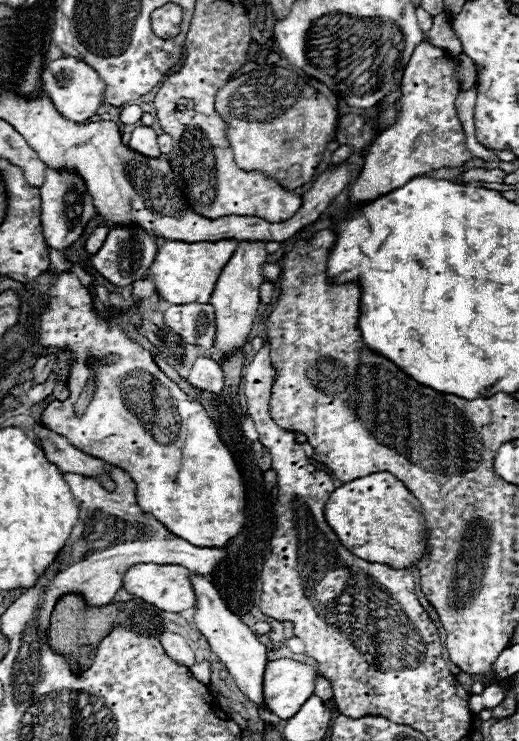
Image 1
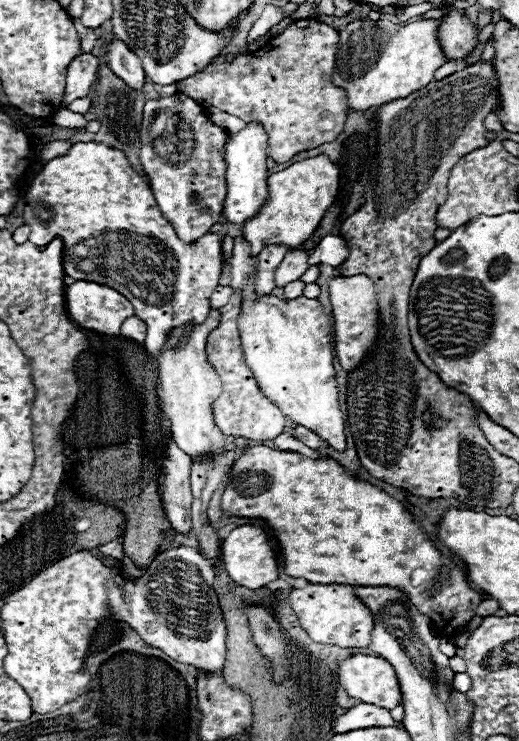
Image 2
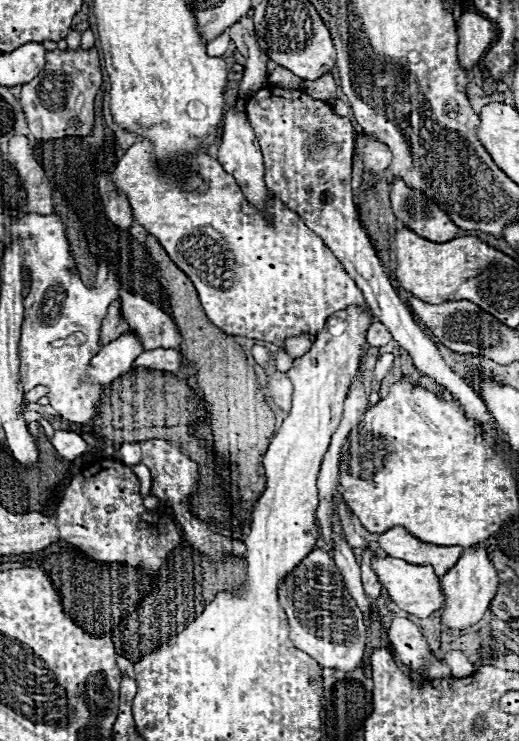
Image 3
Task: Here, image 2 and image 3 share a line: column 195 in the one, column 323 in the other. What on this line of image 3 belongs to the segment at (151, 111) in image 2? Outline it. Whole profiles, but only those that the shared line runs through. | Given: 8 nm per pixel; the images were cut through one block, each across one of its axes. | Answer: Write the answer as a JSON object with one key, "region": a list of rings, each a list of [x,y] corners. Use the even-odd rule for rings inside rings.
{"region":[[[266,86],[258,90],[246,104],[246,116],[262,148],[266,188],[274,196],[278,196],[288,208],[292,208],[306,222],[306,226],[324,240],[324,244],[344,264],[348,274],[362,290],[372,314],[388,326],[400,348],[408,350],[416,368],[422,374],[434,378],[444,388],[448,388],[452,396],[460,400],[460,406],[464,408],[468,418],[478,420],[482,428],[490,428],[492,416],[486,412],[484,402],[464,380],[460,380],[460,376],[456,376],[444,364],[436,346],[412,320],[408,308],[400,302],[386,272],[382,270],[378,254],[372,248],[366,230],[358,220],[358,210],[350,186],[356,138],[350,120],[338,116],[332,110],[332,106],[324,100],[312,98],[302,90],[288,90],[278,86]]]}

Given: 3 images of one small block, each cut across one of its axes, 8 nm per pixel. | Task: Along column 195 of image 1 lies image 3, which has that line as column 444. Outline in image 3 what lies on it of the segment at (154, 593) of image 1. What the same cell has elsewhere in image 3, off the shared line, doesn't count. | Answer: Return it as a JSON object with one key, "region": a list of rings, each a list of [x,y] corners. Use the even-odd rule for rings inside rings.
{"region":[[[386,556],[386,558],[376,558],[374,568],[376,568],[376,574],[378,574],[382,586],[388,590],[390,598],[404,612],[414,614],[418,618],[426,618],[432,612],[444,608],[446,598],[444,598],[444,592],[442,592],[442,584],[440,584],[440,578],[434,574],[434,568],[430,564],[424,564],[424,566],[422,564],[410,564],[410,562]]]}

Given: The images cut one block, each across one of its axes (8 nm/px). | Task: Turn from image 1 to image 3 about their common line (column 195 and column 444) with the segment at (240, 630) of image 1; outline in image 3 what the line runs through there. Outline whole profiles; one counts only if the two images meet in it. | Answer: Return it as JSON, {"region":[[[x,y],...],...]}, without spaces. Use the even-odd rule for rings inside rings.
{"region":[[[470,546],[464,550],[464,554],[458,558],[458,562],[442,576],[442,590],[446,596],[446,606],[442,620],[448,628],[464,630],[472,624],[476,624],[484,612],[488,610],[494,594],[498,588],[498,574],[496,568],[488,556],[488,552],[480,546]]]}

